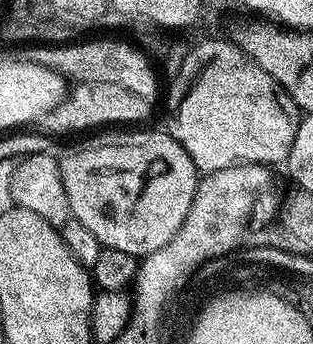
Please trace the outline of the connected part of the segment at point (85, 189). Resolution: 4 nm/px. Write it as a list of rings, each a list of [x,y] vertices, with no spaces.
[[[108,131],[105,137],[98,137],[95,141],[90,141],[82,146],[76,145],[73,149],[68,149],[64,154],[59,154],[60,174],[62,175],[62,187],[66,187],[66,199],[68,200],[68,212],[71,216],[78,219],[98,239],[98,243],[105,249],[114,251],[126,251],[126,255],[134,255],[137,259],[143,259],[151,255],[152,252],[158,251],[164,247],[168,241],[174,238],[183,219],[187,217],[187,211],[191,207],[191,201],[195,195],[198,182],[198,170],[186,155],[186,151],[172,137],[171,132],[164,133],[124,133],[128,131]]]

